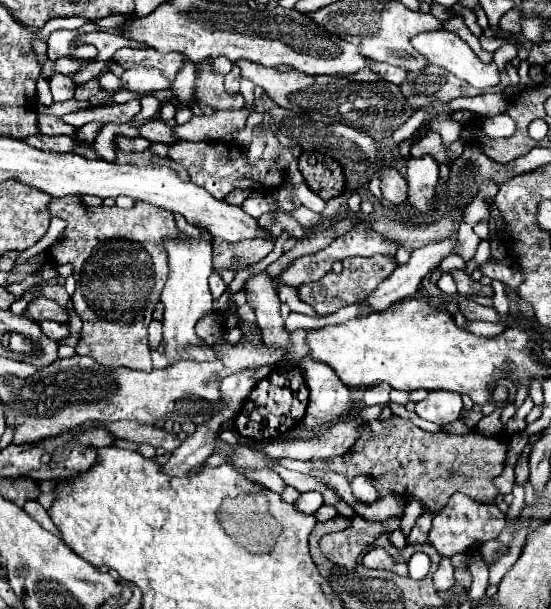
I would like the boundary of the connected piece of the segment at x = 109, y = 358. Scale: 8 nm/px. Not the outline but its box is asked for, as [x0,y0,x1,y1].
[47,195,185,369]

